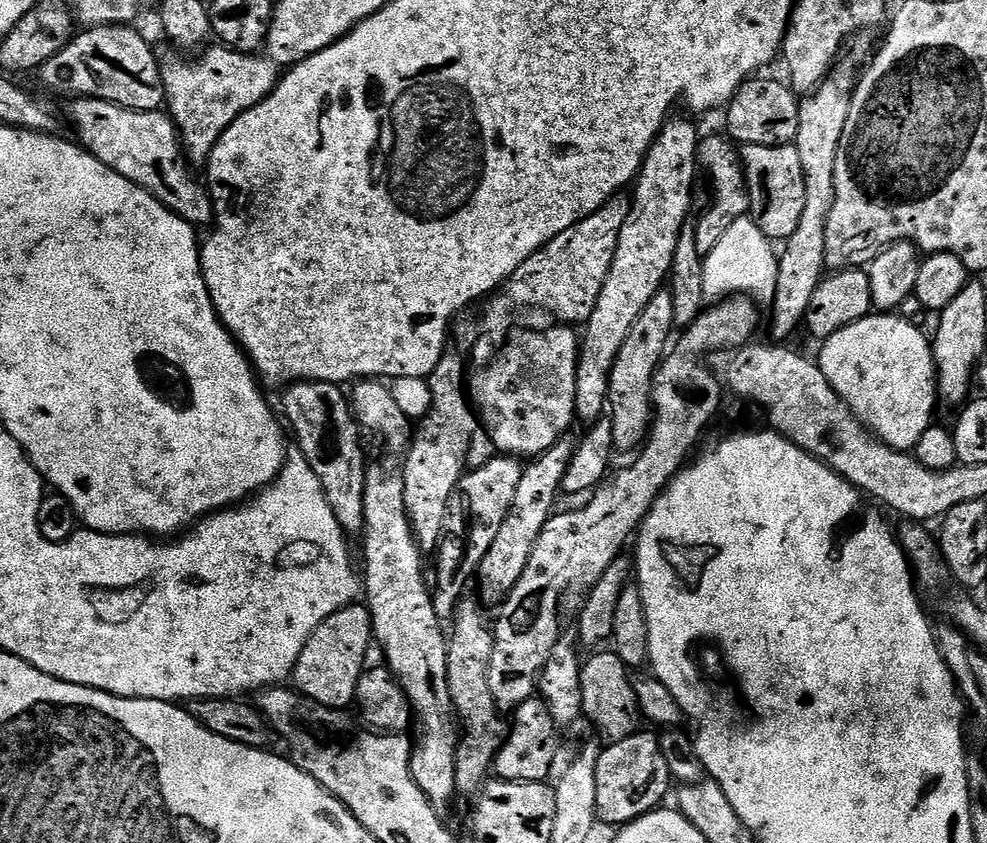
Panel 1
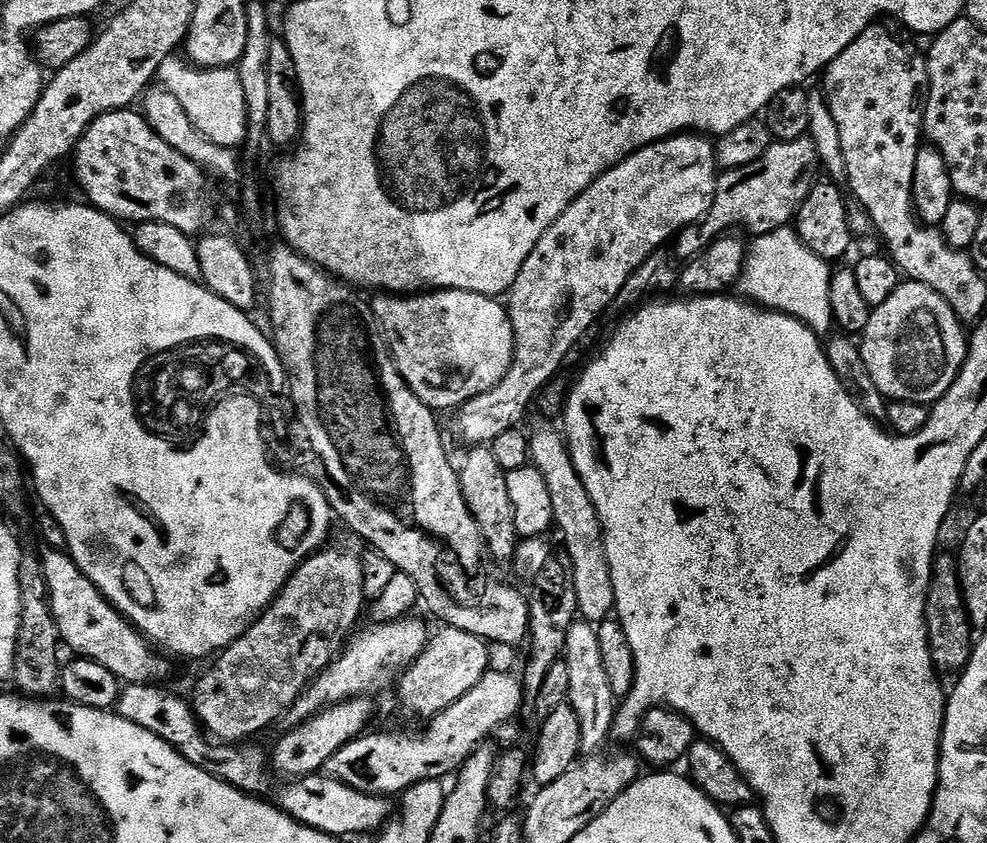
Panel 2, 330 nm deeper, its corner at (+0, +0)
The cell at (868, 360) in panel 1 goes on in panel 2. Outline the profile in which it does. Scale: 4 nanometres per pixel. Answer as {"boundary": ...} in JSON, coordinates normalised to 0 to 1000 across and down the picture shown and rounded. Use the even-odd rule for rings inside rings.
{"boundary":[[[917,331],[906,349],[894,358],[894,363],[883,367],[881,382],[877,382],[877,391],[869,409],[886,456],[901,476],[921,474],[943,482],[960,466],[977,435],[983,407],[979,394],[977,399],[977,389],[978,386],[969,376],[963,358],[958,358],[954,349],[942,344],[942,339],[934,335]]]}

